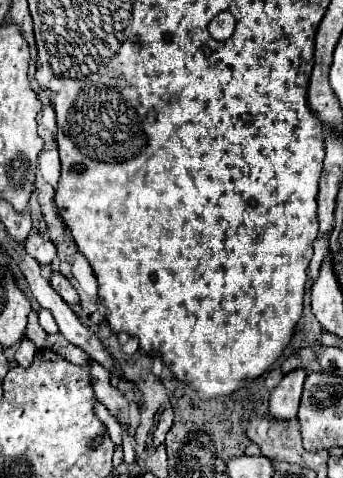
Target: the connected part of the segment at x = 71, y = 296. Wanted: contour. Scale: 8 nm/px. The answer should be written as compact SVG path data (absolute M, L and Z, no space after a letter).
M52 273L52 279L50 279L50 285L54 287L54 291L70 305L70 307L76 307L76 305L80 305L80 299L78 299L78 293L76 293L76 289L72 287L72 283L64 277L64 275L60 275L60 273Z

